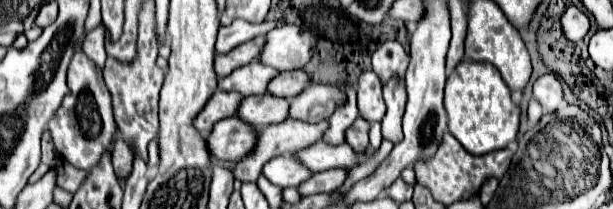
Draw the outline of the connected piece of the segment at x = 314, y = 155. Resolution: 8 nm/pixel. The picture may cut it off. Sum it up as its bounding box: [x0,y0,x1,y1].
[292,141,360,173]

